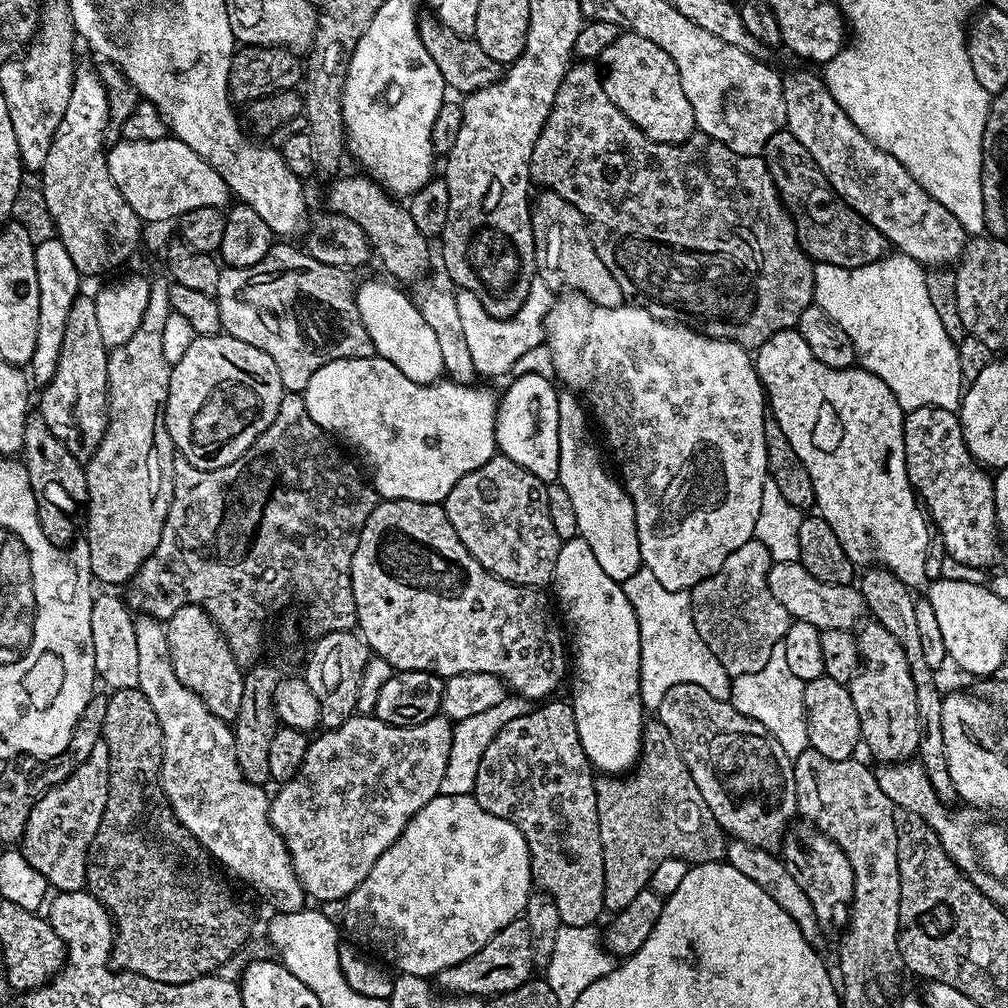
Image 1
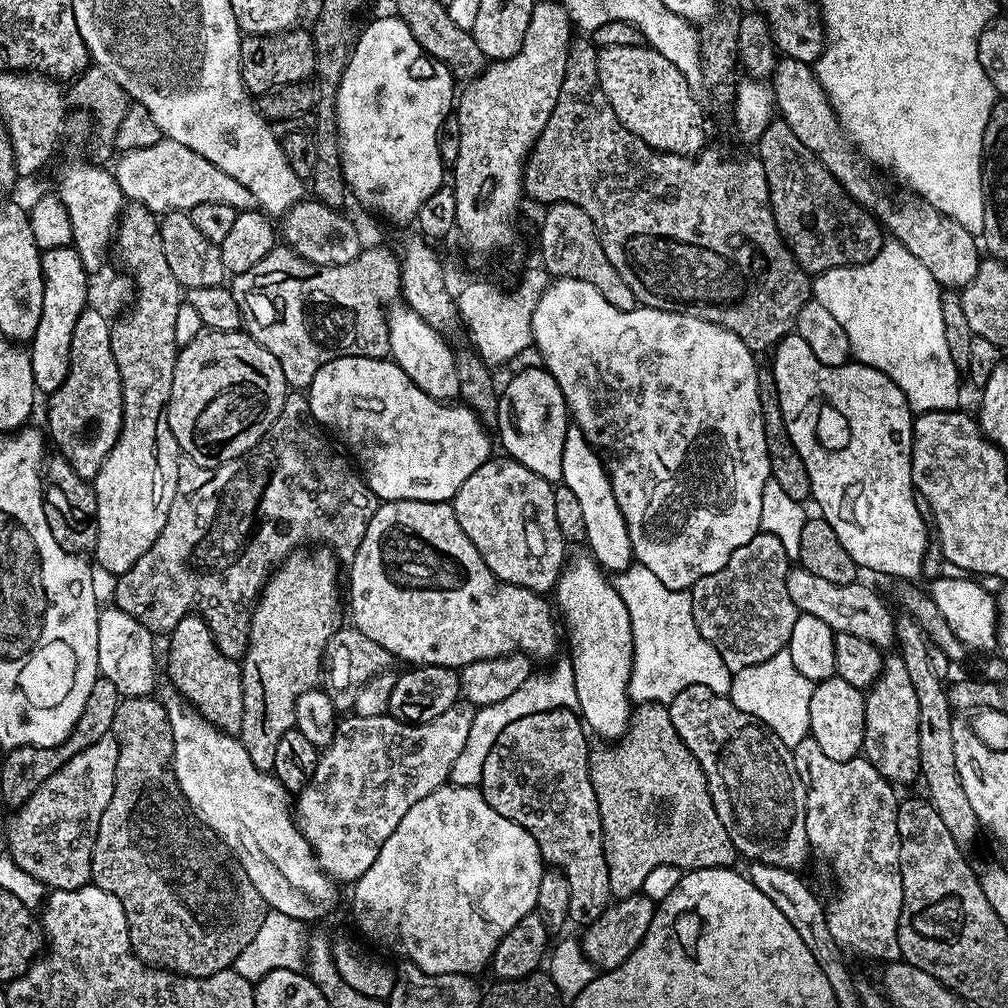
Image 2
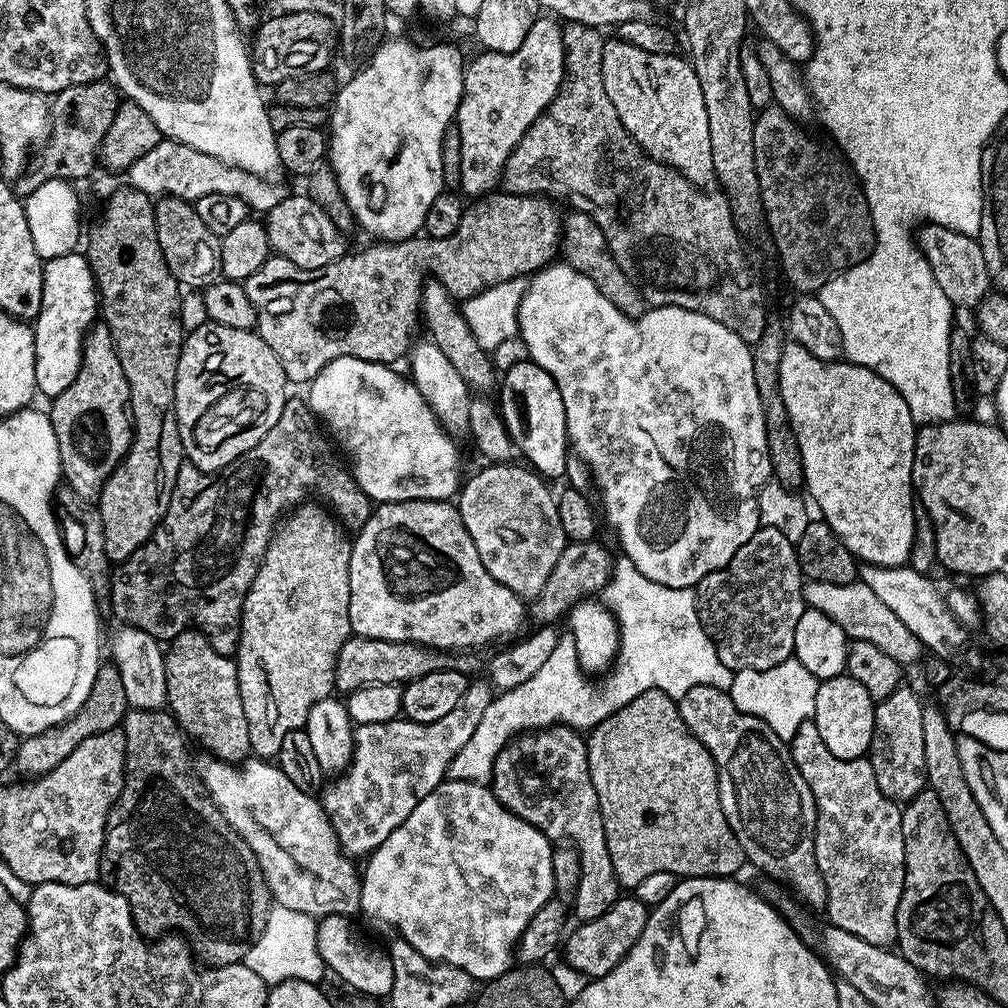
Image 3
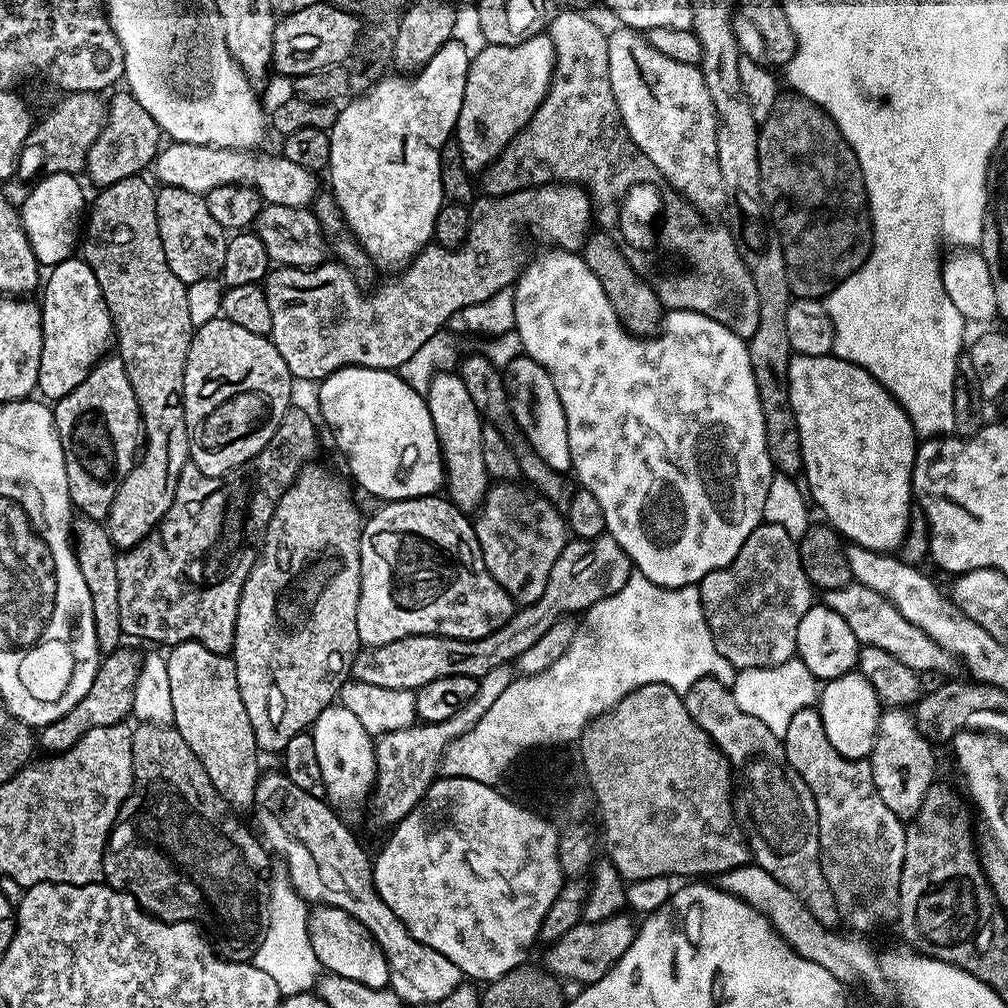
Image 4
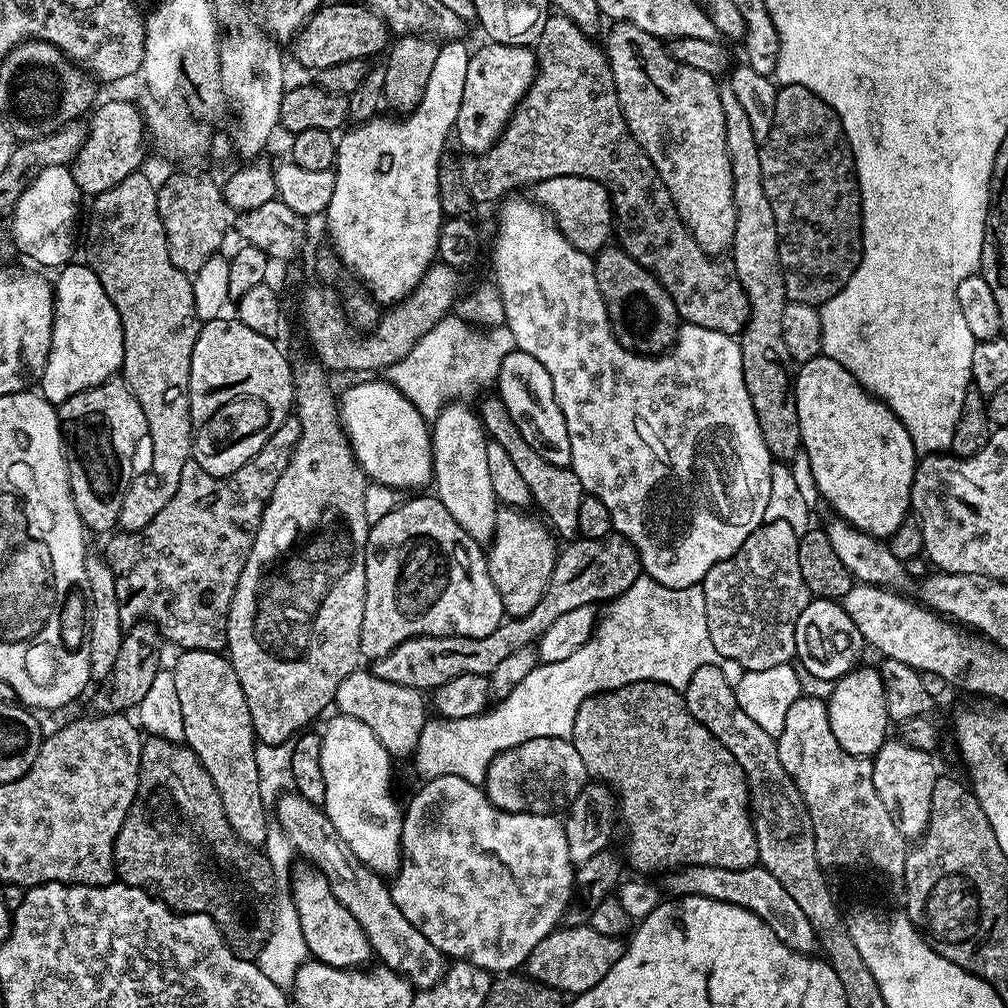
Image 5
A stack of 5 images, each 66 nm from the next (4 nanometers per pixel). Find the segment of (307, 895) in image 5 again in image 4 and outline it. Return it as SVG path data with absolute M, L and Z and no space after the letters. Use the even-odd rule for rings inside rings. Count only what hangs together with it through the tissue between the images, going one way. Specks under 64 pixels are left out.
M323 903L309 911L308 924L310 943L325 973L357 980L371 988L389 987L388 963L376 939L346 910Z

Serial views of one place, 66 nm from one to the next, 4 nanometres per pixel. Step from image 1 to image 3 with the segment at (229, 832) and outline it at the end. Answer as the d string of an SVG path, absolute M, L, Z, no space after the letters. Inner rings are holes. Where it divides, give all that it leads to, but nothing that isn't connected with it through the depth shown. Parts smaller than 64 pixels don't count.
M208 758L202 783L226 822L256 855L275 903L315 918L352 918L360 912L358 868L337 842L321 801L311 792L298 790L279 763L249 758L237 766Z

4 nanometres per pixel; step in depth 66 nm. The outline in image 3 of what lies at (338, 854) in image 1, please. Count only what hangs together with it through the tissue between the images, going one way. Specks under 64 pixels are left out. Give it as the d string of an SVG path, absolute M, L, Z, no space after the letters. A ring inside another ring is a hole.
M469 683L462 702L458 702L450 714L438 718L438 722L419 724L397 718L390 722L355 725L351 761L322 792L324 812L336 831L337 842L349 857L364 858L382 846L382 842L410 818L410 810L444 783L454 754L466 746L470 734L474 734L478 722L482 722L486 706L490 706L494 692L484 684Z

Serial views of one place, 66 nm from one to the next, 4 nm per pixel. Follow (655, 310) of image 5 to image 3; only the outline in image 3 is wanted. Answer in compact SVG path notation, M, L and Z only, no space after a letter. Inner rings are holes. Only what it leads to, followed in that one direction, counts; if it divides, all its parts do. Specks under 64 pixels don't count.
M569 211L562 220L562 256L574 270L586 274L618 306L623 316L643 316L646 312L646 301L642 289L627 276L618 266L618 262L608 253L608 245L604 243L604 235L600 227L585 212Z

